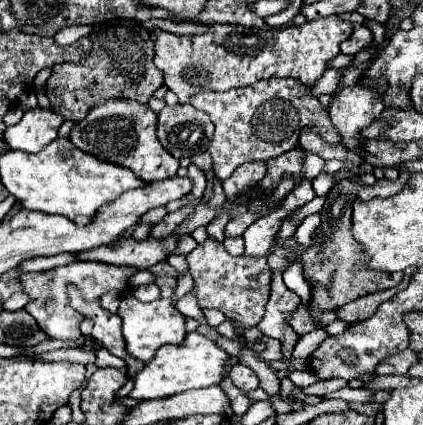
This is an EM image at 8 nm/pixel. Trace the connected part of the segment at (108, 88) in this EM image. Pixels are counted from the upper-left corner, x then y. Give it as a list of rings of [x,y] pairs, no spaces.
[[[120,20],[100,24],[98,30],[90,34],[94,48],[82,64],[58,64],[46,82],[46,96],[52,102],[52,110],[64,120],[78,124],[94,106],[106,100],[124,98],[148,104],[154,90],[164,84],[164,74],[154,66],[154,42],[150,32],[138,22]]]

